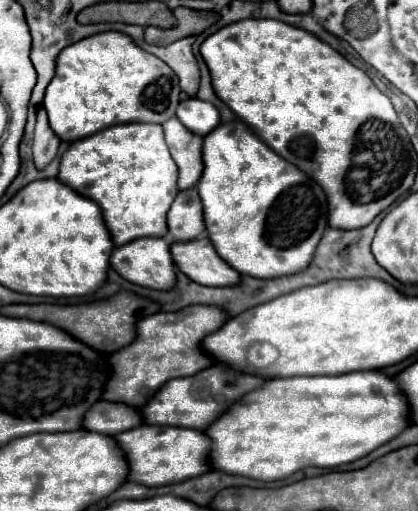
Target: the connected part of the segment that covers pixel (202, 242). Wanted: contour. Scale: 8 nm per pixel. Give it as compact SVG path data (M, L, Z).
M209 238L173 242L171 256L175 260L175 266L197 284L231 286L239 282L239 274L219 258Z

